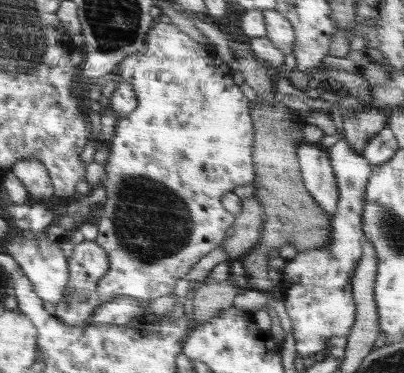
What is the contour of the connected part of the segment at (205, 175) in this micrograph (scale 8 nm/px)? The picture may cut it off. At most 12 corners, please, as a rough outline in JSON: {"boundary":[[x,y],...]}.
{"boundary":[[156,23],[102,180],[101,303],[168,296],[257,178],[232,67]]}

